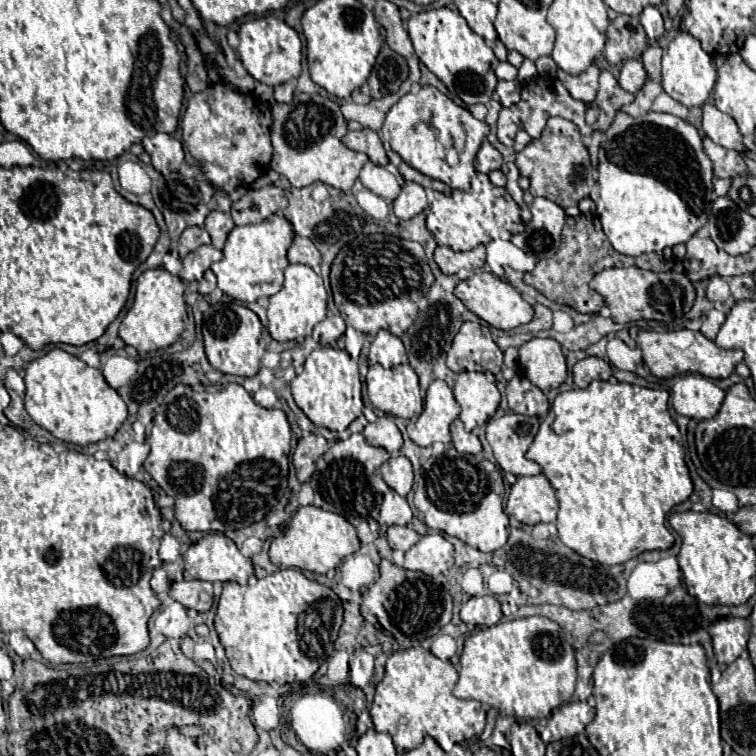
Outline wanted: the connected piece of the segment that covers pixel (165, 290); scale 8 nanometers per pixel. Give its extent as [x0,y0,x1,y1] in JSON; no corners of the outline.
[120,268,186,352]

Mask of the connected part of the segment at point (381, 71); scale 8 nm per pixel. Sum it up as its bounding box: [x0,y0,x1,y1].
[368,44,408,98]

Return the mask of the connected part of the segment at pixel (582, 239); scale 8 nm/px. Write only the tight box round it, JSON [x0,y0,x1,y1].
[524,216,626,314]

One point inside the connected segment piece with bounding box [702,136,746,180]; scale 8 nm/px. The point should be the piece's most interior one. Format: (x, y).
(727, 164)

